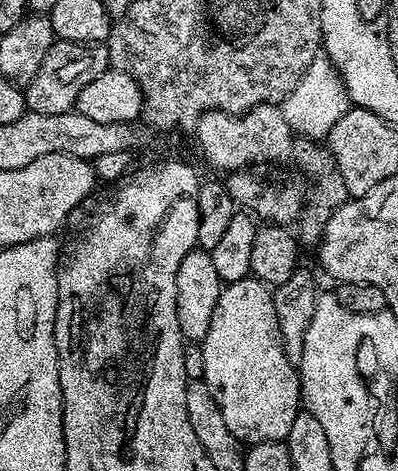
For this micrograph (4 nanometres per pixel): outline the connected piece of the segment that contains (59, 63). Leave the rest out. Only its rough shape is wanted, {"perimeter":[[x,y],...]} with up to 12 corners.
{"perimeter":[[56,40],[25,85],[26,111],[65,114],[107,53]]}

